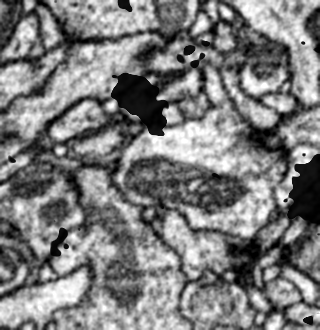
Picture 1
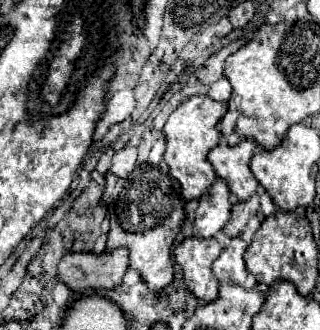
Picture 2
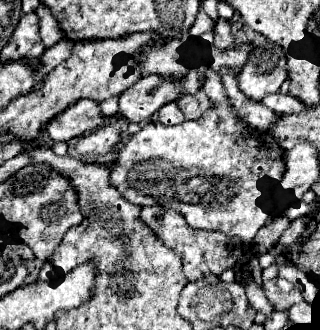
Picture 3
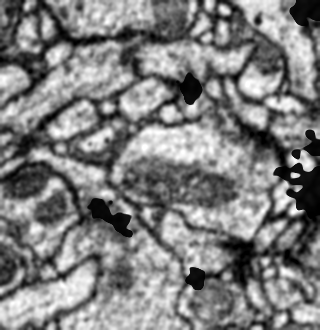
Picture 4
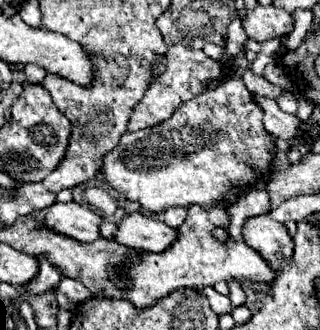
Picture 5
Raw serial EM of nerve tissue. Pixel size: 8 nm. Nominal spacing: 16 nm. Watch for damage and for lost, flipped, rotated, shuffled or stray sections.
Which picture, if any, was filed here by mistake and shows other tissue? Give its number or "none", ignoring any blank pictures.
2

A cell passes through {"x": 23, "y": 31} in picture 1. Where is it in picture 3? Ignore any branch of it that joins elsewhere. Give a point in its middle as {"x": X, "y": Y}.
{"x": 27, "y": 42}

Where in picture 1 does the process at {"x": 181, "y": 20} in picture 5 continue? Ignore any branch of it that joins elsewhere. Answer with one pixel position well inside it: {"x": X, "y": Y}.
{"x": 230, "y": 306}

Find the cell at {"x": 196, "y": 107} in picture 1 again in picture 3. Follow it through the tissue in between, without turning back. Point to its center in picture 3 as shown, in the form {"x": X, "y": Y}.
{"x": 193, "y": 106}

